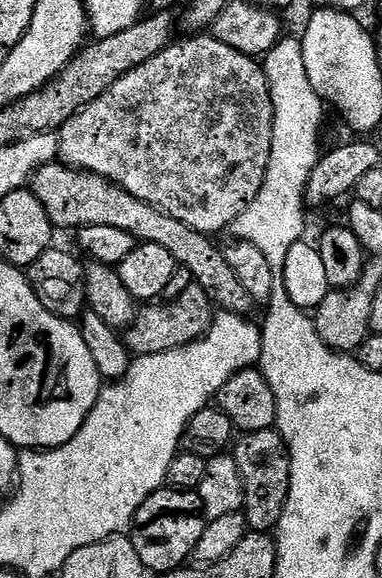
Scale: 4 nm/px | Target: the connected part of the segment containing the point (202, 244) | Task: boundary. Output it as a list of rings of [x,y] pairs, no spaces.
[[[47,161],[30,176],[28,187],[40,205],[44,205],[50,224],[56,229],[81,229],[96,225],[124,229],[135,240],[155,243],[168,249],[179,265],[191,270],[193,282],[201,285],[219,308],[244,316],[249,316],[250,310],[255,310],[253,297],[248,289],[244,289],[244,285],[240,285],[232,265],[228,265],[225,250],[221,246],[217,247],[211,236],[202,235],[196,229],[184,225],[184,221],[176,221],[176,217],[164,213],[159,207],[140,201],[140,197],[134,197],[111,179],[93,175],[90,171],[79,171],[77,167],[67,167],[61,161]]]

